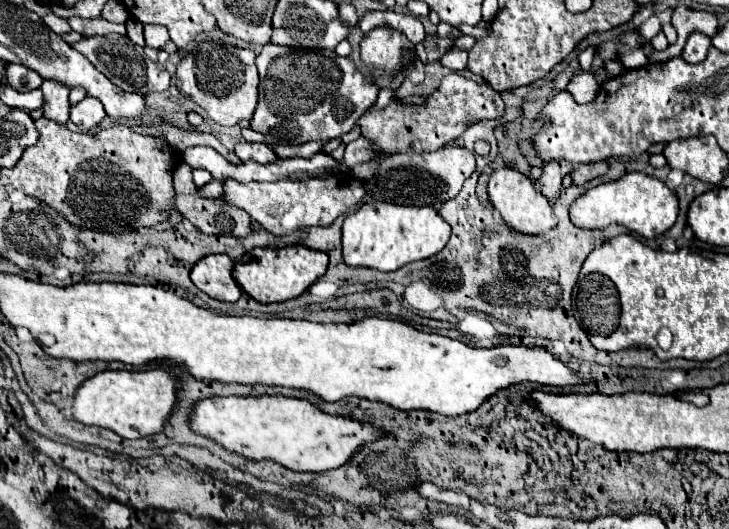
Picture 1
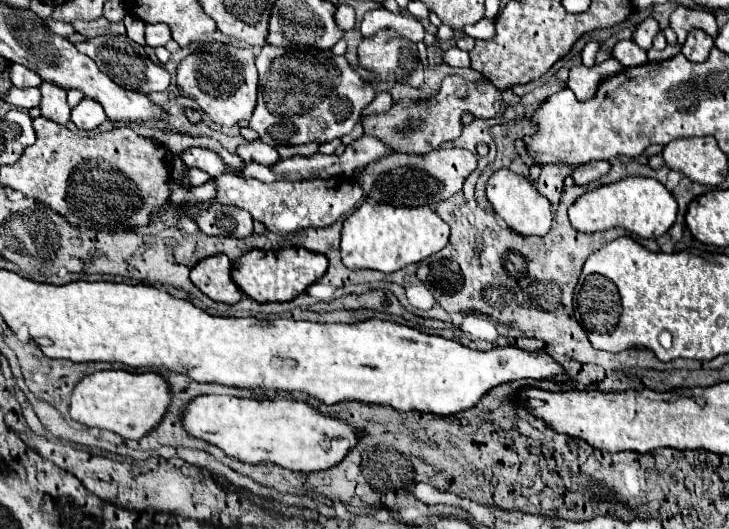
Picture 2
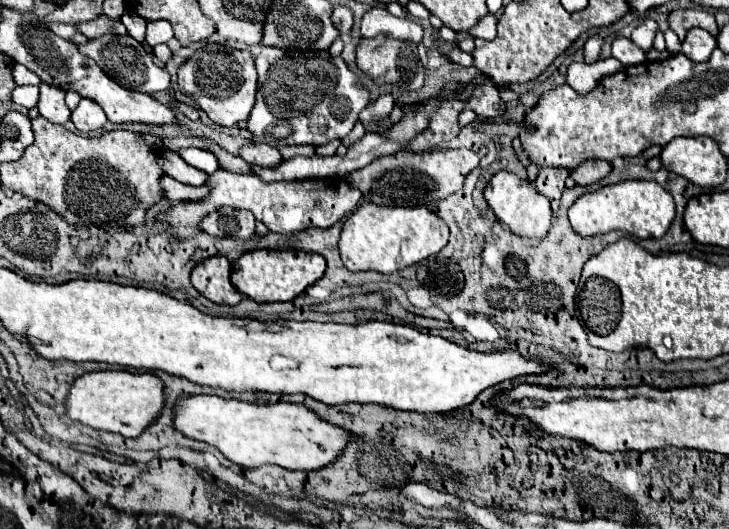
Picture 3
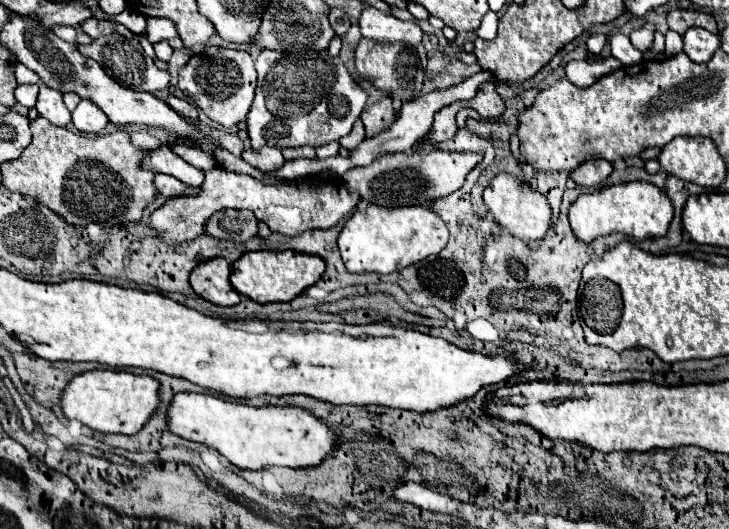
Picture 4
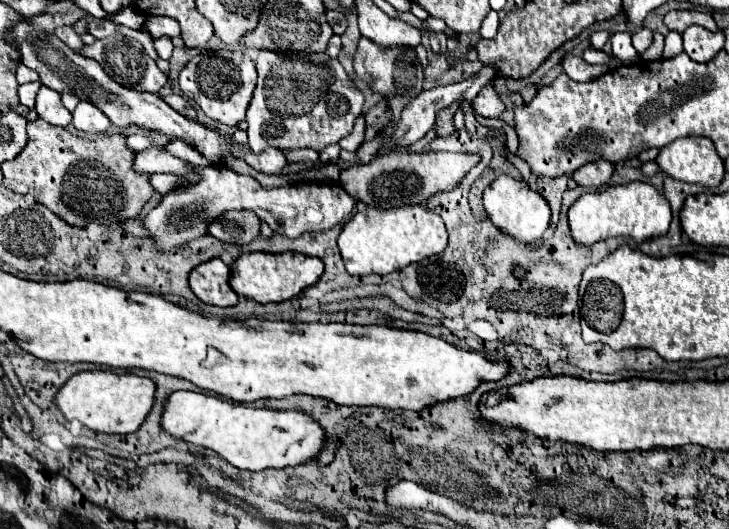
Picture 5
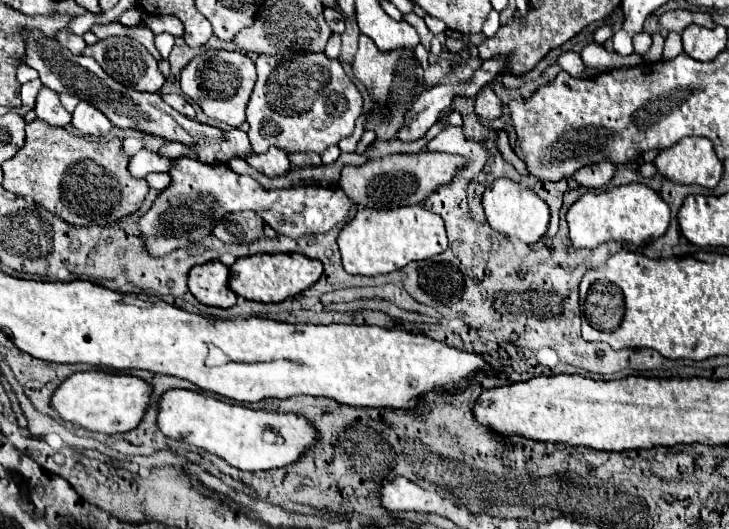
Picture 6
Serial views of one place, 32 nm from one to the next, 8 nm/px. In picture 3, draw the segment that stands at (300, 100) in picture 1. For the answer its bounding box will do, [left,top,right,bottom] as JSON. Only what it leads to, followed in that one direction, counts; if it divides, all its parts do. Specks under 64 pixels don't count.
[248,46,370,148]

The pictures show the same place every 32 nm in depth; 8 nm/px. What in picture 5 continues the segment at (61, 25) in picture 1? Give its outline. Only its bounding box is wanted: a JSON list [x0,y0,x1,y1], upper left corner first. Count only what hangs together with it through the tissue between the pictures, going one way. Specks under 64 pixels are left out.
[56,26,84,50]

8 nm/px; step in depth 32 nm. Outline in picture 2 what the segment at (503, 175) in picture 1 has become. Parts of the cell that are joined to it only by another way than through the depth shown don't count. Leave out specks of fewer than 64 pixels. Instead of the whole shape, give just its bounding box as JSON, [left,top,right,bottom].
[486,168,554,236]

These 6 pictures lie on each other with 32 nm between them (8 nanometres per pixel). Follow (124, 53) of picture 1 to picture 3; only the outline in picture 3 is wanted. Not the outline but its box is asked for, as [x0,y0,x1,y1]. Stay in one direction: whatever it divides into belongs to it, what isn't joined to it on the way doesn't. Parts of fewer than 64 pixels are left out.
[78,34,170,94]

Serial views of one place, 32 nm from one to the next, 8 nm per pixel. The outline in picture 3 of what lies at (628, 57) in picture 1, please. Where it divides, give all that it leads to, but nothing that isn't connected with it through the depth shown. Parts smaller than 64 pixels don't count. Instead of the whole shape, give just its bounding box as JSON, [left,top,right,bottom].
[612,38,646,66]

